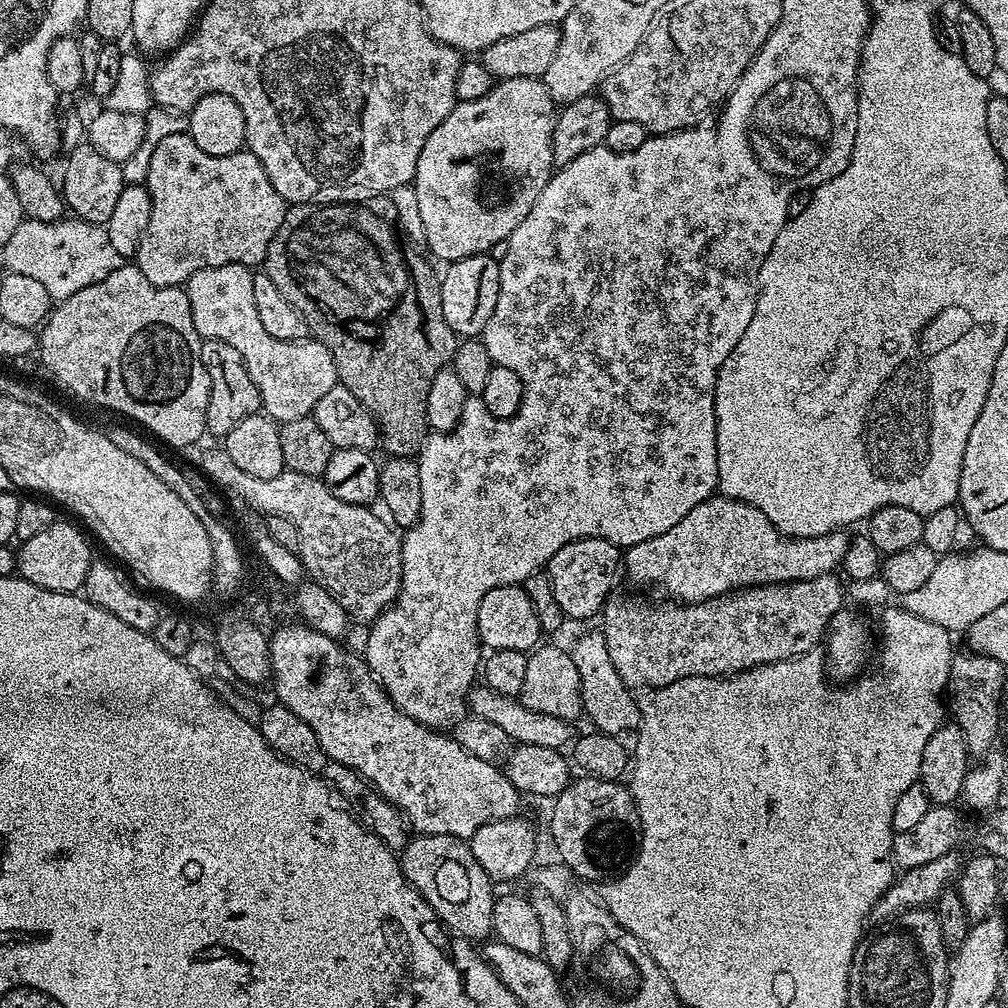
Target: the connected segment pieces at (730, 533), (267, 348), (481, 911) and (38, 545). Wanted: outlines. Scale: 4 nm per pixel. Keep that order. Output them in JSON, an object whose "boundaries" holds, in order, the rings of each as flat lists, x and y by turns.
{"boundaries":[[[714,494,710,499,694,506,694,510,690,510,690,514,682,518,682,522,670,526,666,534,658,534,658,538,646,538,646,542,638,542,627,548,622,556,622,572,623,575,628,575,630,583,641,584,644,588,657,588,664,595,661,597,669,601,700,604,703,600,749,586,787,584,794,580,809,580,835,573,843,565,849,543,849,535,842,530,808,539,784,536,772,525,770,518,762,514,762,510,741,500]],[[249,265,206,266,206,270,198,270,189,278,186,291,194,330,204,340,226,342,242,354,246,374,258,386,263,415,271,420,285,424,311,416,318,401,338,383,334,358,323,342,315,338,282,342,282,338,273,338,264,329,254,302,254,272]],[[430,834,429,836,413,835,408,845,398,853,402,874,422,894,429,906,434,910,437,920,449,933,469,942,484,942,493,935,494,902,498,899,497,893,492,893,494,881,482,870,478,858,470,850,467,840,459,840,446,834]],[[64,518,57,519,56,523,46,526,46,530,34,534,34,538,23,541,16,552,16,572,21,580,34,582,34,586,42,586,42,590,54,590,55,592,79,593,86,582,86,574,90,570,94,553,88,545,88,540,72,524,67,524]]]}

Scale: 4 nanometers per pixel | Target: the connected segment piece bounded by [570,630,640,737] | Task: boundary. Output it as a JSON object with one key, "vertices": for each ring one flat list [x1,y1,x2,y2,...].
{"vertices":[[596,630,578,637,576,645,571,645,570,651,574,667,578,670,580,706,583,715,592,719,591,727,595,731,618,737,623,737,624,732,635,733,640,727,640,706,633,689,628,688,626,682,618,678,618,670,614,670,603,631]]}

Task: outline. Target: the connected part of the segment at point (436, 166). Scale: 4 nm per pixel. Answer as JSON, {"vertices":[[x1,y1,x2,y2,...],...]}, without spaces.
{"vertices":[[510,78,509,80,493,83,490,91,482,98,459,101,450,110,450,114,446,114,442,126,438,126,438,130,434,130,434,134,430,134,430,138,426,138,426,146,422,146,422,154,418,154,418,166,416,167,414,183,418,194,418,211,422,214,423,224,426,225,427,251,429,253,433,252,437,256,437,258,435,257,437,261,451,262,487,254,490,246,494,246,494,242,507,239,508,235,518,226,518,222,522,222,526,218,526,214,530,214,534,202,538,202,538,194,542,194,546,182,552,177,554,171,552,135,554,134,557,111,558,105,550,98,543,79]]}

